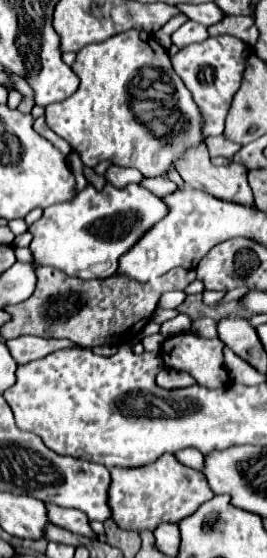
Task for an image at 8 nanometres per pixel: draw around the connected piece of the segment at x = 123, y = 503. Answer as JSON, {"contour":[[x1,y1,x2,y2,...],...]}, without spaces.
{"contour":[[161,455,155,463,143,467,111,467,111,479,109,503,113,519,119,527,131,531,155,531,159,523,179,523,193,515,201,503,213,499,203,475,181,465,173,455]]}

